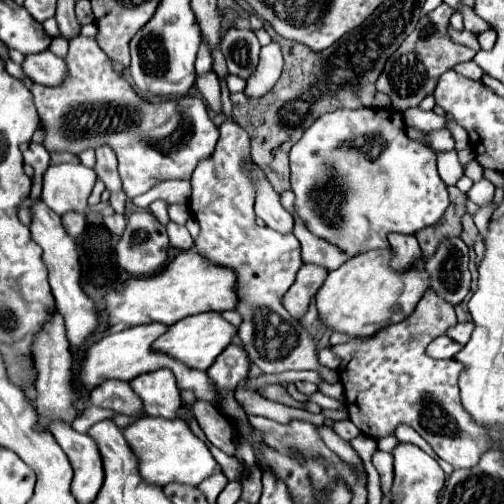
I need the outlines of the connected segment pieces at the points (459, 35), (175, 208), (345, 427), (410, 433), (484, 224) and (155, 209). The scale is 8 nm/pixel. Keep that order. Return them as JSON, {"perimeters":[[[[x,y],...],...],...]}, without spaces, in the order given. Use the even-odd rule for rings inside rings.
{"perimeters":[[[[453,31],[451,33],[451,39],[455,41],[455,43],[463,43],[463,45],[467,45],[467,47],[471,47],[471,49],[479,49],[479,43],[477,43],[477,35],[475,33],[471,33],[471,31]]],[[[169,205],[169,217],[171,217],[171,221],[175,221],[179,225],[185,225],[185,221],[189,219],[187,205]]],[[[337,421],[337,423],[331,425],[331,429],[333,429],[341,439],[345,439],[345,441],[351,441],[351,439],[355,439],[355,437],[361,433],[351,421]]],[[[401,425],[397,431],[395,431],[395,435],[397,435],[397,439],[399,441],[403,441],[403,443],[413,443],[413,445],[417,445],[417,447],[421,447],[425,453],[429,453],[431,457],[437,457],[437,453],[431,449],[431,445],[413,429],[413,427],[407,427],[407,425]]],[[[487,205],[487,207],[479,209],[477,215],[475,215],[475,225],[477,225],[477,229],[479,229],[483,241],[485,241],[487,231],[489,231],[489,219],[491,219],[491,213],[493,213],[493,205]]],[[[161,199],[153,201],[153,203],[149,205],[149,211],[161,221],[161,225],[165,225],[165,223],[169,221],[169,217],[167,217],[167,201],[161,201]]]]}

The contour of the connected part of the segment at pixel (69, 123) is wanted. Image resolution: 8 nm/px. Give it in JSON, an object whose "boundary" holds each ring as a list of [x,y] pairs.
{"boundary":[[[79,35],[71,39],[65,63],[67,77],[57,87],[21,79],[35,97],[45,131],[43,147],[49,153],[79,155],[85,149],[109,145],[117,155],[123,191],[131,199],[147,193],[165,179],[191,179],[193,167],[215,151],[219,129],[209,119],[207,107],[199,97],[185,95],[159,103],[141,99],[127,79],[113,69],[111,59],[91,37]]]}

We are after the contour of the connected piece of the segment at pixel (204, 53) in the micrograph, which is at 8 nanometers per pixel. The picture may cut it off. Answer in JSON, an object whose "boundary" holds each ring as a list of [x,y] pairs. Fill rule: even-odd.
{"boundary":[[[205,41],[201,43],[201,51],[199,51],[199,55],[197,55],[195,67],[197,67],[197,75],[203,75],[203,73],[209,73],[209,71],[211,71],[211,53],[207,51]]]}

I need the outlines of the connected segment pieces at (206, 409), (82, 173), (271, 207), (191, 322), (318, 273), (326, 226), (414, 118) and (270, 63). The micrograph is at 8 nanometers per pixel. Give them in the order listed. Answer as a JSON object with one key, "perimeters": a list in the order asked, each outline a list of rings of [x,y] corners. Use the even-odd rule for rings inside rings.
{"perimeters":[[[[195,399],[191,405],[189,405],[191,413],[197,417],[203,433],[207,435],[209,443],[213,443],[215,447],[219,447],[221,451],[225,451],[227,455],[235,455],[235,431],[233,431],[233,425],[217,411],[217,407],[209,401],[203,401],[203,399]]],[[[81,163],[51,165],[43,173],[41,199],[57,211],[57,215],[65,215],[69,211],[85,215],[87,197],[91,195],[95,179],[95,171]]],[[[249,165],[253,179],[257,183],[257,203],[255,213],[265,221],[267,227],[279,231],[279,233],[291,233],[293,231],[293,217],[289,211],[283,209],[279,195],[265,183],[265,175],[261,175],[261,169],[257,165]]],[[[209,311],[209,313],[197,313],[191,317],[185,317],[177,325],[171,325],[169,331],[165,335],[161,335],[153,345],[155,345],[155,351],[167,353],[167,355],[175,357],[177,361],[185,363],[187,367],[205,371],[215,363],[217,355],[231,343],[233,335],[235,335],[235,327],[229,321],[225,321],[221,317],[221,313]]],[[[303,263],[301,269],[299,269],[299,273],[297,273],[295,283],[289,287],[289,291],[283,297],[285,309],[293,317],[301,319],[301,315],[309,307],[309,299],[319,291],[319,287],[327,279],[327,275],[329,275],[329,271],[325,271],[325,267]]],[[[361,107],[361,109],[337,109],[333,113],[327,113],[327,115],[321,115],[303,135],[303,139],[299,139],[293,149],[291,149],[291,191],[295,193],[295,205],[297,205],[297,213],[305,219],[305,223],[309,223],[309,229],[315,233],[315,235],[321,235],[323,239],[329,239],[333,243],[337,243],[337,247],[341,247],[345,253],[349,253],[349,257],[353,255],[359,255],[359,253],[365,253],[369,249],[385,249],[389,247],[389,241],[387,241],[387,235],[391,231],[397,231],[397,233],[417,233],[419,229],[423,227],[429,227],[429,225],[435,225],[439,223],[439,219],[443,217],[447,205],[449,205],[449,195],[447,195],[447,185],[441,181],[439,173],[437,173],[437,163],[435,163],[435,153],[421,145],[421,143],[415,143],[407,137],[405,133],[405,123],[403,123],[403,117],[399,111],[395,109],[367,109],[367,107]],[[333,199],[337,199],[337,209],[331,211],[327,207],[331,207]]],[[[419,107],[407,109],[407,111],[403,113],[403,117],[405,117],[405,123],[415,125],[415,127],[421,129],[421,131],[445,129],[445,117],[435,115],[433,111],[423,111],[423,109],[419,109]]],[[[269,43],[267,47],[261,47],[259,53],[259,65],[255,69],[255,73],[247,79],[247,87],[245,87],[245,95],[251,99],[257,99],[261,95],[265,95],[279,79],[283,69],[283,57],[281,57],[281,49],[277,43]]]]}

